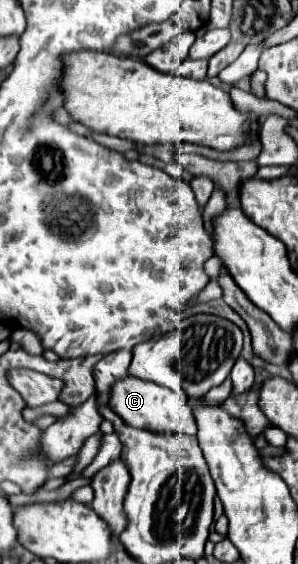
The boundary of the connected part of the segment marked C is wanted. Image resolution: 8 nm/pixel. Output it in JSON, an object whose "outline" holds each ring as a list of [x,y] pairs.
{"outline":[[[133,376],[119,378],[113,384],[109,406],[125,424],[129,424],[133,428],[143,428],[143,430],[151,430],[151,432],[179,432],[179,434],[189,434],[189,436],[197,434],[197,424],[195,424],[187,394],[173,392],[173,390],[153,384],[153,382],[145,382],[145,380],[133,378]]]}

